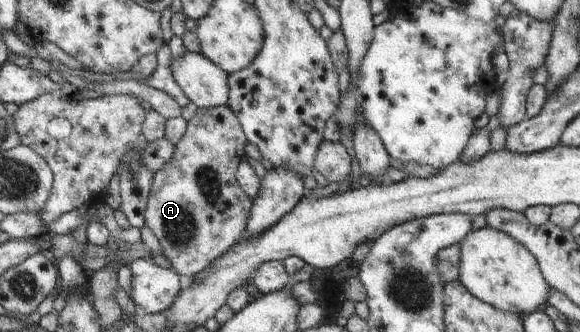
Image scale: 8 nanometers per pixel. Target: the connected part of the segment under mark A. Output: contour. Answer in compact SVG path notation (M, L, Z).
M228 105L198 107L187 112L187 121L185 134L174 146L172 157L153 175L144 217L145 225L160 242L161 254L171 262L173 271L195 277L243 238L252 200L236 179L239 163L247 159L248 140L235 113Z

